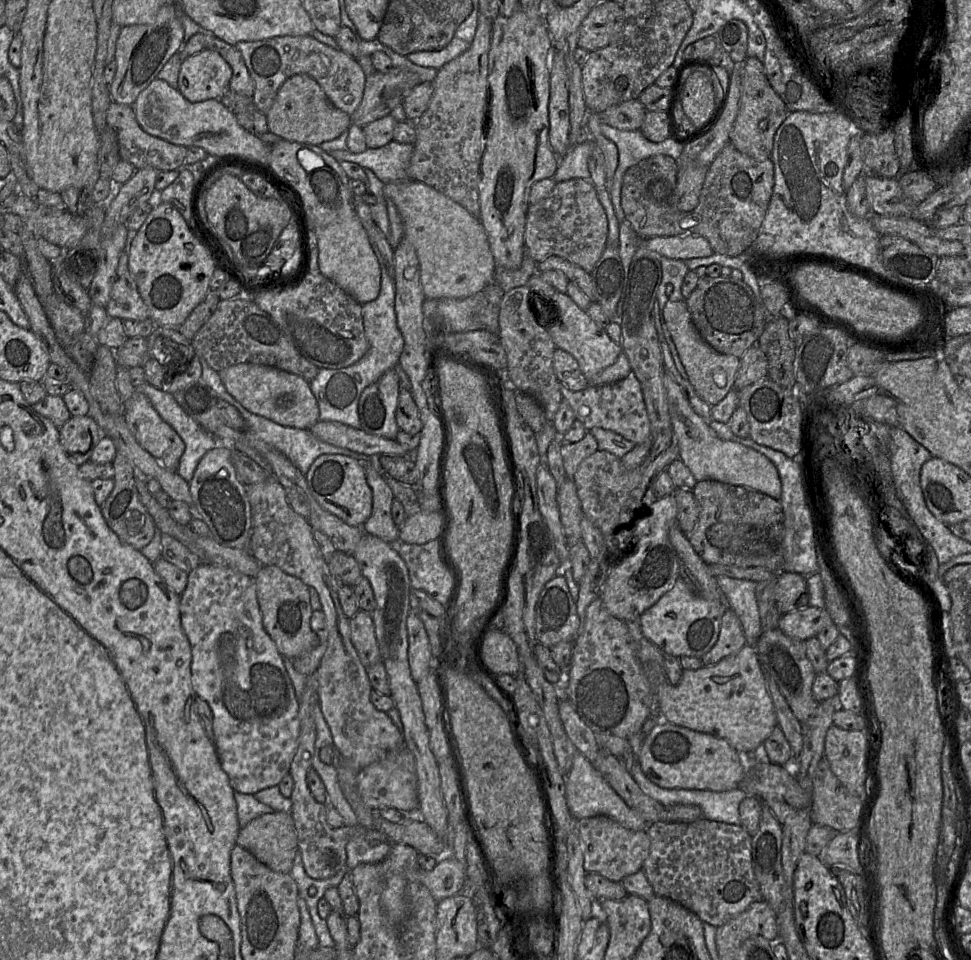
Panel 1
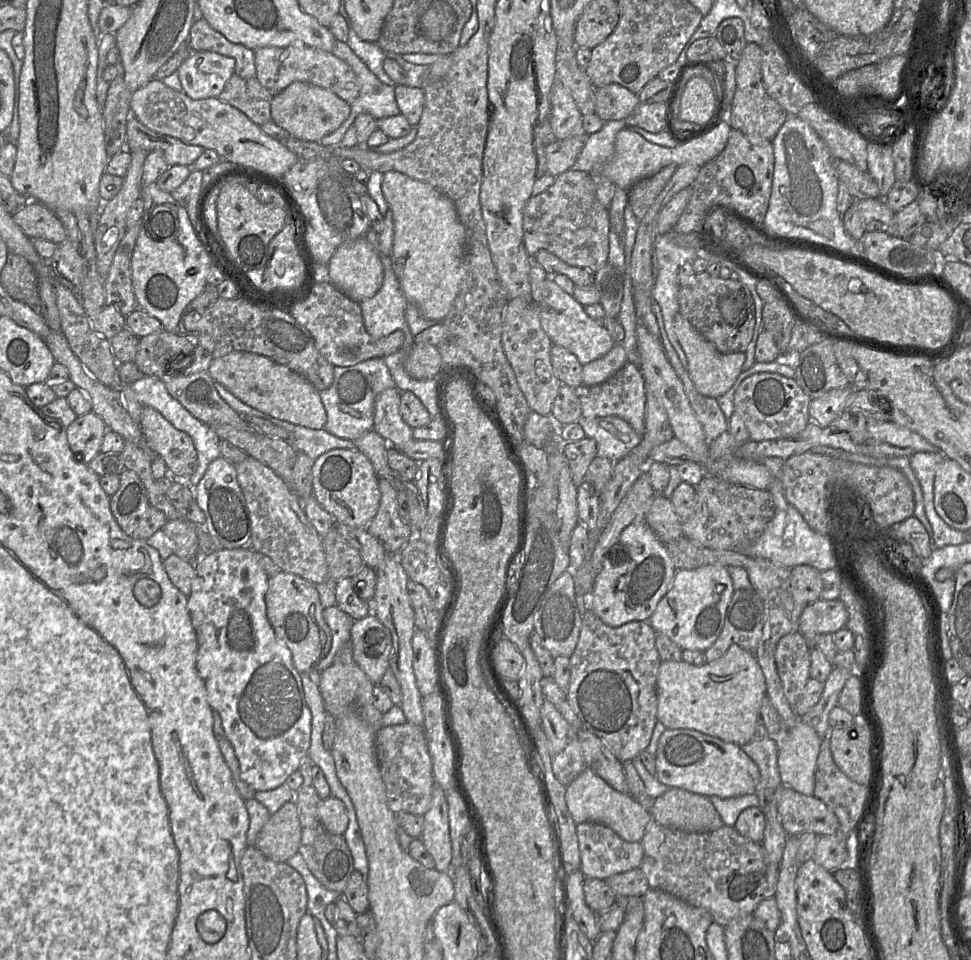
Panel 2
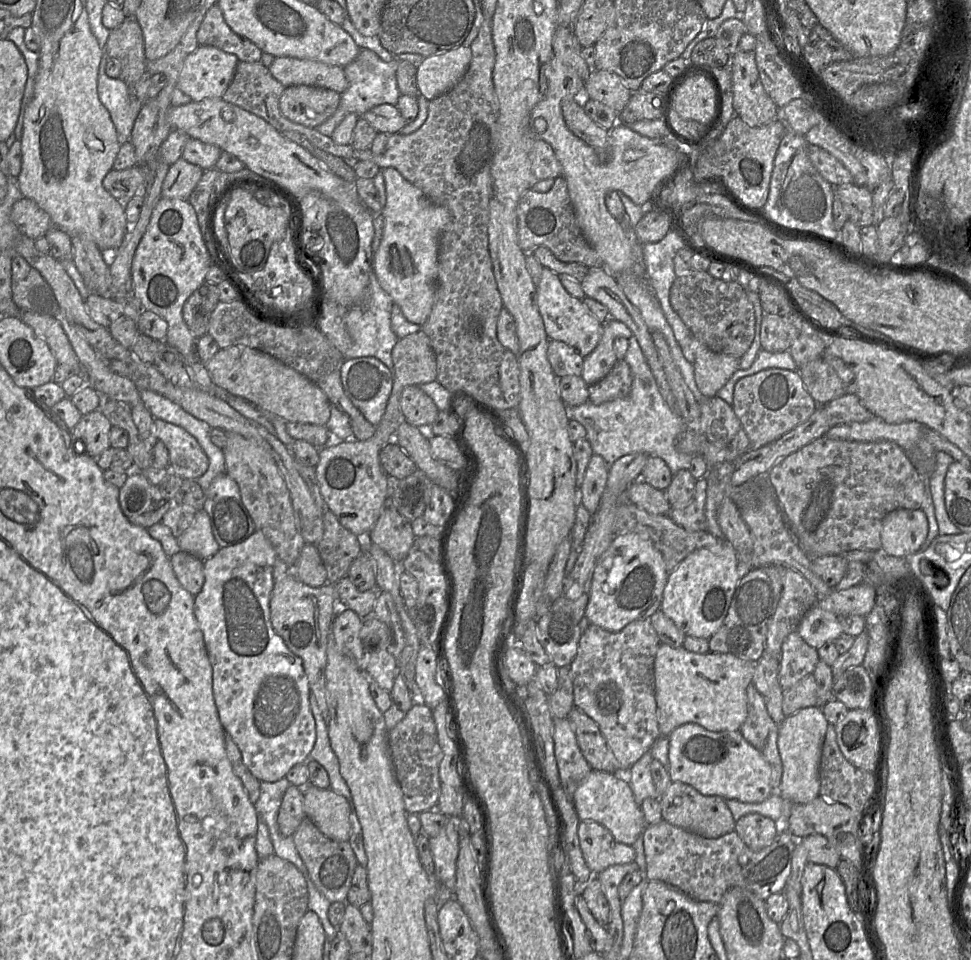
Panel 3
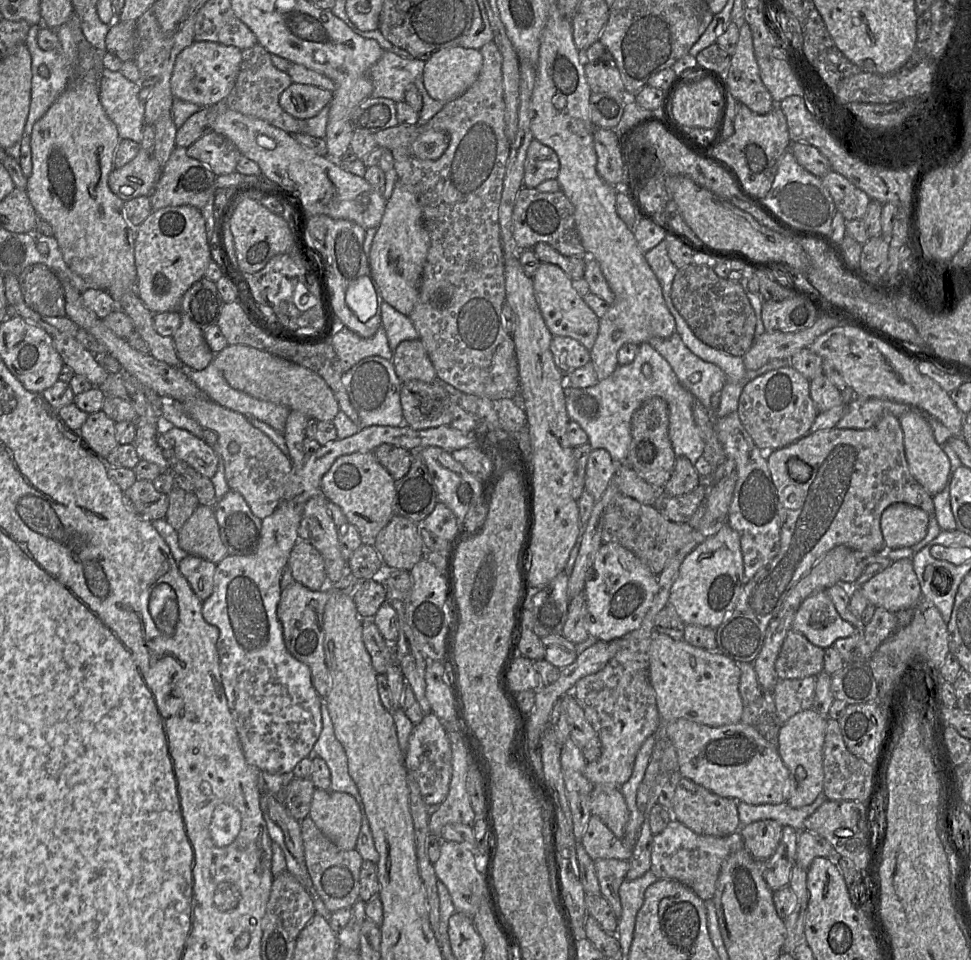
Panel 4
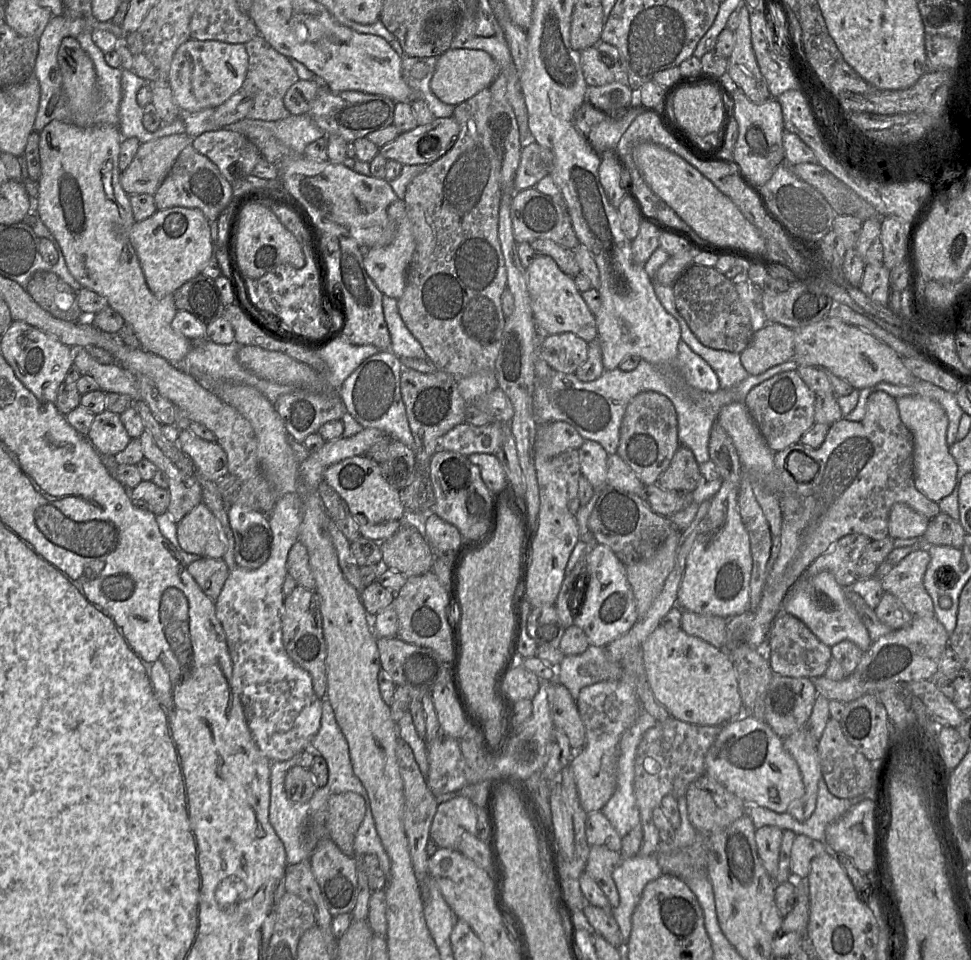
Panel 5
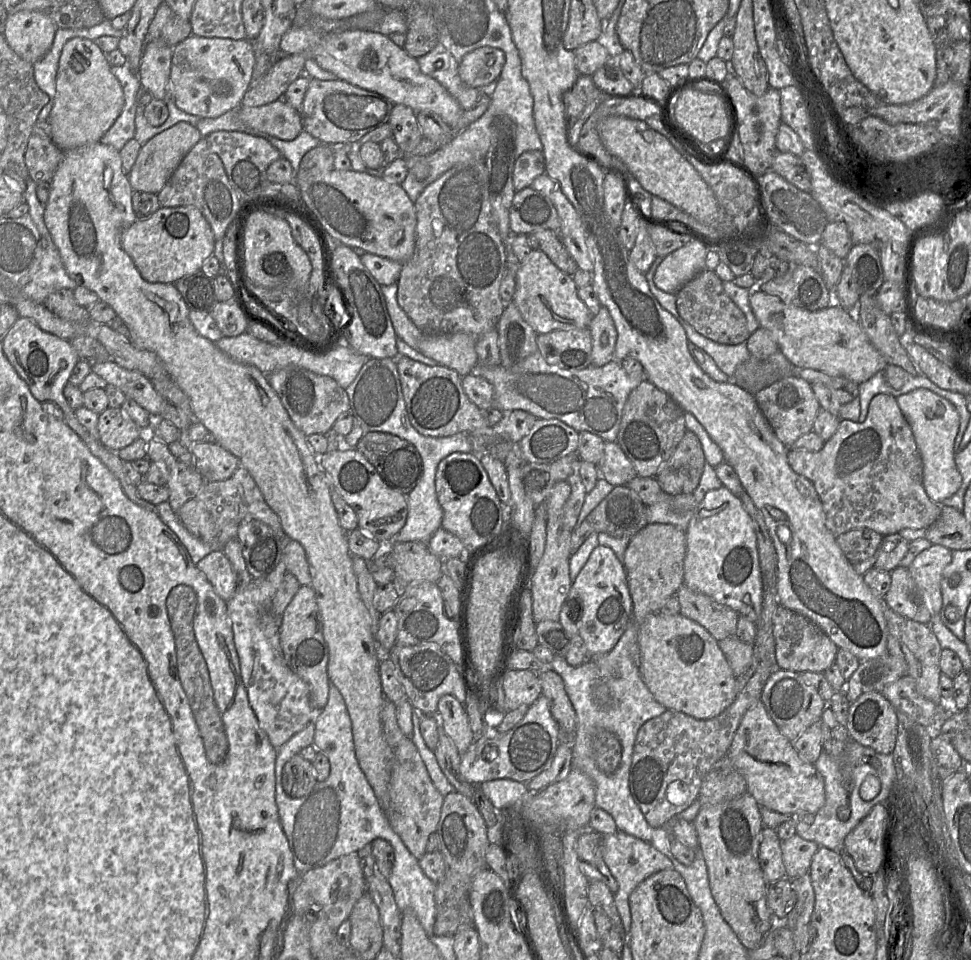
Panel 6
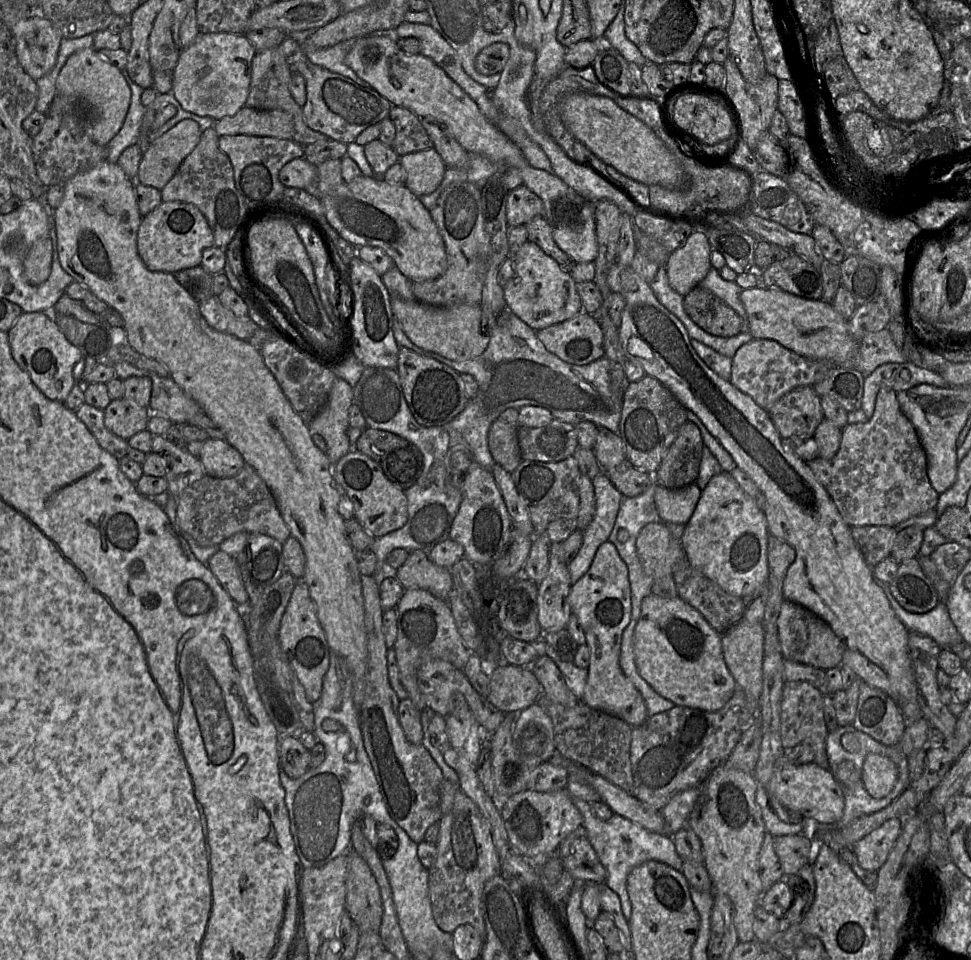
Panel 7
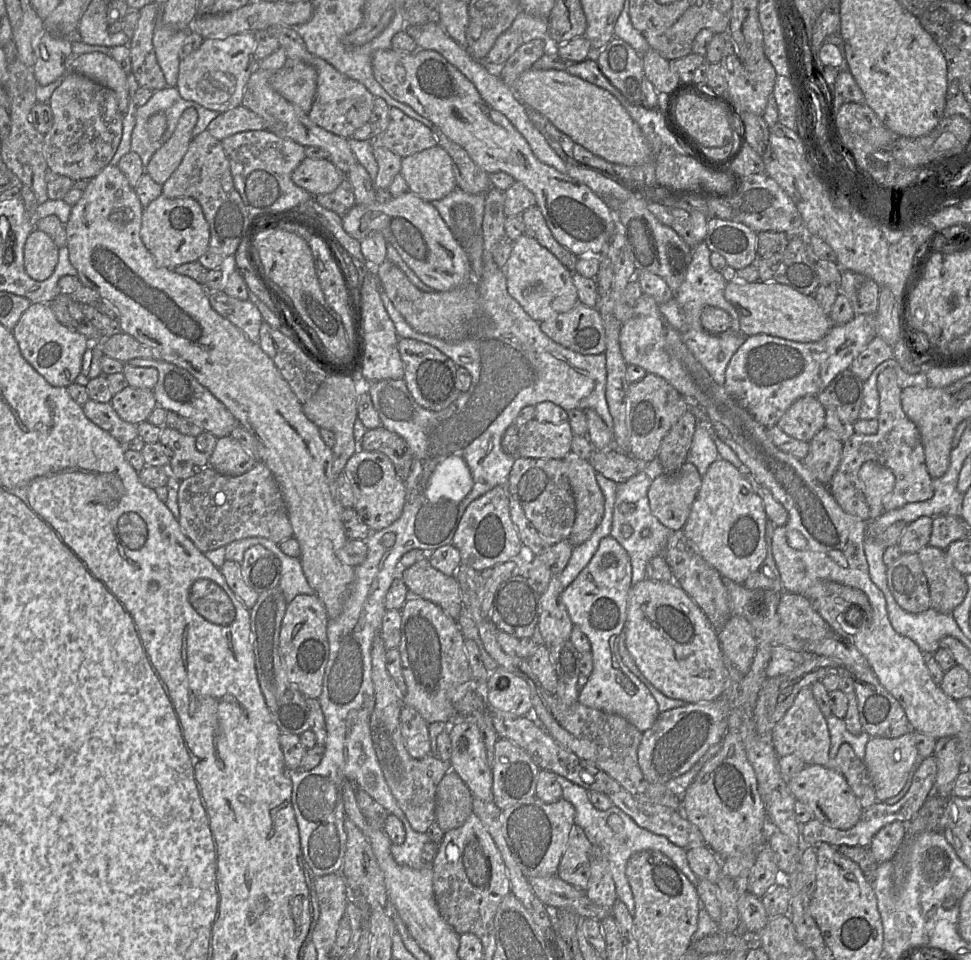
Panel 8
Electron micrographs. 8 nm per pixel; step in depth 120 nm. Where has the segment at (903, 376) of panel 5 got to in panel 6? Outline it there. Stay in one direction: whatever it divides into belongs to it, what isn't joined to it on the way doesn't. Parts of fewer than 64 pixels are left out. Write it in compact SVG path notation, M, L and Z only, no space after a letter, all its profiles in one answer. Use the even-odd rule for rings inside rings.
M751 291L749 303L760 327L772 333L779 351L798 370L818 370L861 384L888 365L869 341L854 312L847 311L834 301L827 308L808 311L785 304L778 297L762 291Z

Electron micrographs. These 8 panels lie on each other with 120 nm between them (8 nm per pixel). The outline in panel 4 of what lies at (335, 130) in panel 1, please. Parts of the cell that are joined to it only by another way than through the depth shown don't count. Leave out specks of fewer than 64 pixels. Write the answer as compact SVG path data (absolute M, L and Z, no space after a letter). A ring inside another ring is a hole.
M292 83L280 95L282 109L295 118L316 116L333 99L333 92L308 84Z

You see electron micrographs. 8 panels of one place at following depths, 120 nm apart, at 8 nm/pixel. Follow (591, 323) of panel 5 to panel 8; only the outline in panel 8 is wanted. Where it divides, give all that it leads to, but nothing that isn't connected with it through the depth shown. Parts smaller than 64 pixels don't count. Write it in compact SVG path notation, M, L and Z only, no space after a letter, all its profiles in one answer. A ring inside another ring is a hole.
M525 234L512 243L510 256L501 270L506 277L509 295L520 304L532 319L539 323L570 311L579 302L577 289L572 280L572 273L547 248Z

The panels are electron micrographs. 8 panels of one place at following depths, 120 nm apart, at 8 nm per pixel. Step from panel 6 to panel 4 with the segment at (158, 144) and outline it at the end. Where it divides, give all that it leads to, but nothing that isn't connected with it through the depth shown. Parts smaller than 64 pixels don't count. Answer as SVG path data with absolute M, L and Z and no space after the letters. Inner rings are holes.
M140 148L137 155L120 168L113 168L108 178L111 191L123 201L137 196L149 196L153 191L162 167L153 151Z

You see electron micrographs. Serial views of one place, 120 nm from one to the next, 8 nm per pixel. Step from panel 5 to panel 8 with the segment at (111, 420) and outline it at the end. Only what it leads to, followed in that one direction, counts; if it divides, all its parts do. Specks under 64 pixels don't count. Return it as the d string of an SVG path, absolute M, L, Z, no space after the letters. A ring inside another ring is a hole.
M130 385L115 394L110 402L124 421L134 424L147 421L158 406L153 390Z

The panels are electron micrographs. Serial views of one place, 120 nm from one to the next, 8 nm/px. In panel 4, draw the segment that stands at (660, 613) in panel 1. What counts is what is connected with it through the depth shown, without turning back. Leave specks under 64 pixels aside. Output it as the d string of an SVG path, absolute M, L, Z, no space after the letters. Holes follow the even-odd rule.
M726 523L716 534L698 544L684 558L679 567L678 575L671 586L668 604L675 609L685 625L694 624L716 629L735 607L745 581L747 580L743 574L739 534Z

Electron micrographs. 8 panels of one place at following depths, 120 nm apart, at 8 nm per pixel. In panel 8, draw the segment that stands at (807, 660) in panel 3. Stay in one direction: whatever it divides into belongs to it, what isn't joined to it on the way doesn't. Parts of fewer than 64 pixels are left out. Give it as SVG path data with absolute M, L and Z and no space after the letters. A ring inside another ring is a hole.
M783 592L777 606L782 625L797 639L817 642L825 638L831 628L814 610L811 601L798 594Z

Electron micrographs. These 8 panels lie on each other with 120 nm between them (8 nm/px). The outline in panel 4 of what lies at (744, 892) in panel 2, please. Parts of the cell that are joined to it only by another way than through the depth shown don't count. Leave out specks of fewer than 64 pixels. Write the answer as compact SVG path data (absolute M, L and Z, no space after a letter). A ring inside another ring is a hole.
M672 819L667 827L654 835L650 871L658 879L676 880L691 888L703 901L713 899L721 867L727 857L743 848L739 832L716 837L700 835ZM790 826L782 827L782 836L775 853L760 863L762 877L771 891L789 885L795 865L798 832Z

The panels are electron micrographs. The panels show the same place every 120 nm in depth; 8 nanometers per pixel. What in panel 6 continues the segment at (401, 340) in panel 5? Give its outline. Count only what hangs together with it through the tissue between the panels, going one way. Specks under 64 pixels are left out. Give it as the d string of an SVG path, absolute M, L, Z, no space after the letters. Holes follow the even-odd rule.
M397 283L381 286L387 310L391 318L397 338L402 339L413 349L418 350L418 343L423 335L414 323L410 320L397 301Z

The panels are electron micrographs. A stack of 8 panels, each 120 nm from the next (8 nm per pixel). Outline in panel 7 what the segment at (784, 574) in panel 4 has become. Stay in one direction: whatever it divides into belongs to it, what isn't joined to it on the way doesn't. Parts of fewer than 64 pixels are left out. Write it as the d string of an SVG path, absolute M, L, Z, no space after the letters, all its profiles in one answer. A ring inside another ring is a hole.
M881 386L872 417L866 423L847 424L841 430L840 447L836 455L825 460L817 457L805 461L817 481L825 488L842 519L849 527L888 526L935 510L939 494L932 487L927 475L925 451L919 441L915 428L901 412L897 392L888 386Z

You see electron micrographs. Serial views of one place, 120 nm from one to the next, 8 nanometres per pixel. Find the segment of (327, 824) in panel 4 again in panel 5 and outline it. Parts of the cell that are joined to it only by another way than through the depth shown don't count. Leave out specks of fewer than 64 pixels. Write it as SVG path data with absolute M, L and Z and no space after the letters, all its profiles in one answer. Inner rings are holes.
M354 792L335 795L328 801L327 838L347 856L354 855L354 838L364 815L365 800Z

